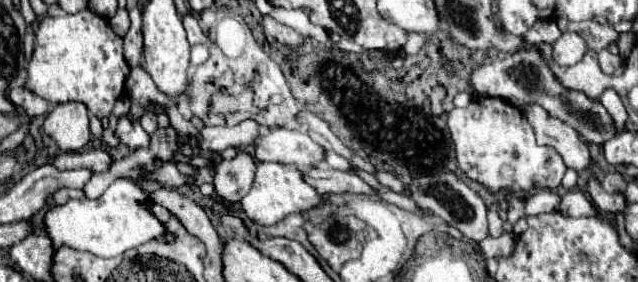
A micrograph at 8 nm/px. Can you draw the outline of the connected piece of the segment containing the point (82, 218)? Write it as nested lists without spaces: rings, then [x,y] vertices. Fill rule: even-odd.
[[[116,179],[100,199],[68,199],[64,205],[54,205],[44,213],[44,231],[52,239],[52,247],[62,245],[76,251],[90,251],[98,257],[118,257],[150,239],[172,241],[164,225],[150,213],[148,195],[130,179]]]

